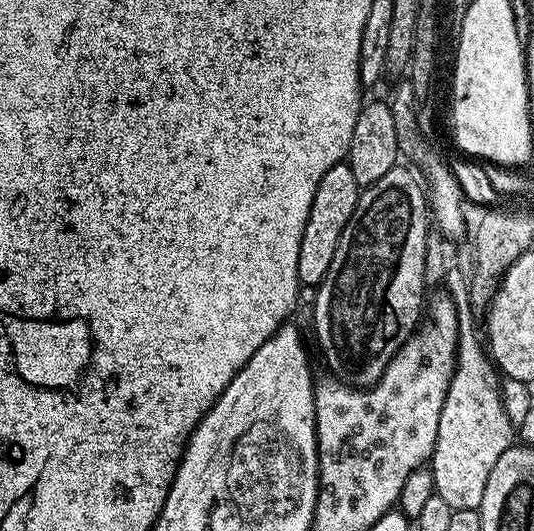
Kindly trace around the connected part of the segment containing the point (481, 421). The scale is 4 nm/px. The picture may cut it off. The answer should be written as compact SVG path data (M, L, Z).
M459 267L449 271L444 288L456 304L457 354L452 382L441 407L436 446L430 459L435 495L456 509L477 509L483 501L484 487L492 467L504 450L516 438L516 430L504 410L500 374L485 350L479 331L476 332L476 313L470 302L467 273Z

